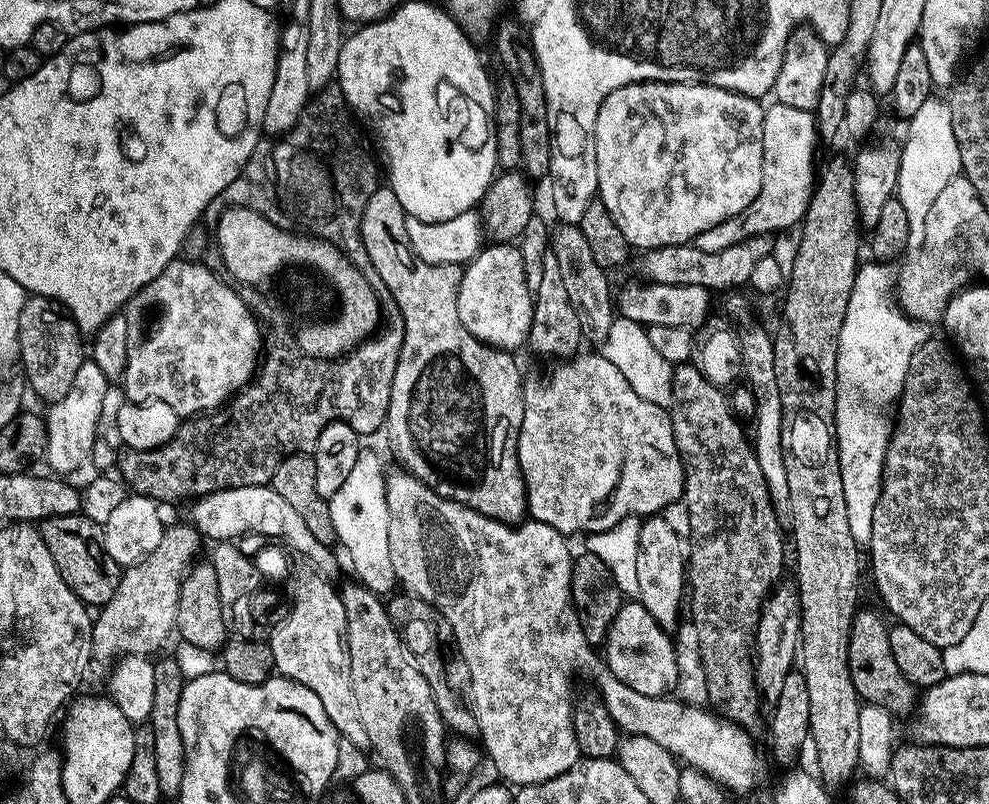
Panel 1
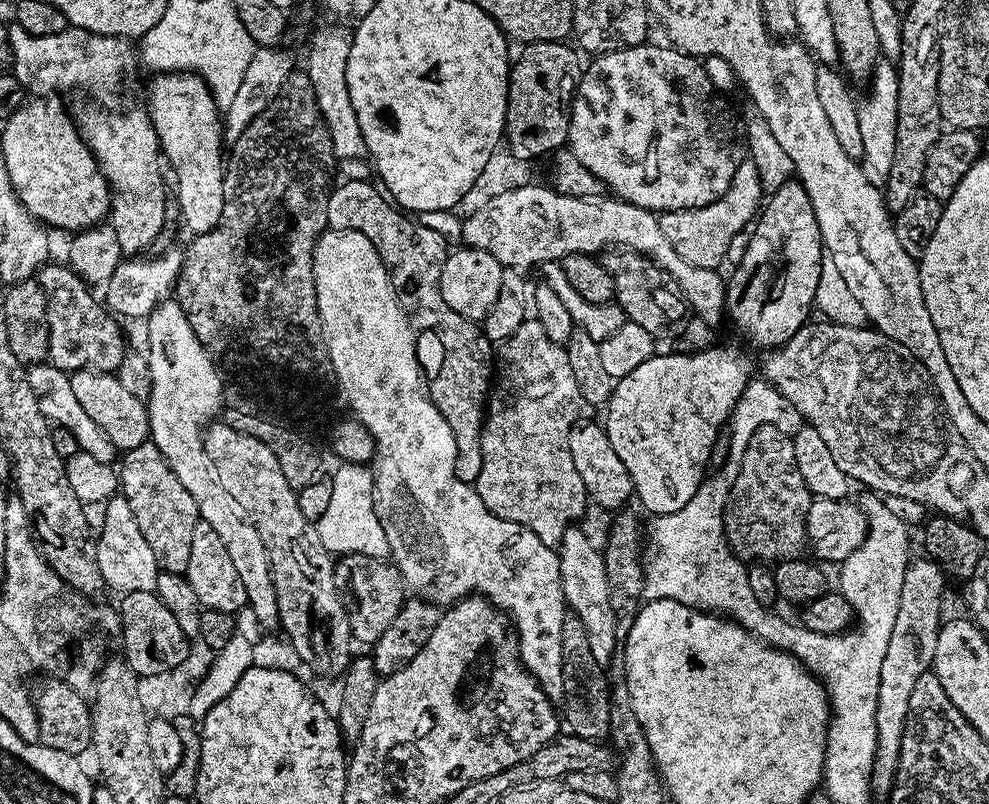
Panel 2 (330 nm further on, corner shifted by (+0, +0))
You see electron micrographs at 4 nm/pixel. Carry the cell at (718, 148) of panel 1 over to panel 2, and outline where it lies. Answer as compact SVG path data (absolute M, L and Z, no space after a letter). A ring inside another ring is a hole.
M653 42L639 44L637 48L623 48L617 52L608 52L604 56L597 56L591 61L592 65L583 69L579 77L574 99L570 104L570 115L568 117L568 143L567 147L594 174L604 183L605 189L612 188L619 199L628 204L633 204L639 208L644 208L648 212L678 212L680 210L690 210L691 208L701 208L726 194L726 190L732 184L734 170L738 170L740 161L745 159L746 152L742 147L742 132L736 129L736 120L732 117L732 108L723 100L725 98L717 88L714 87L710 79L707 78L703 70L701 61L684 53L676 51L671 46L659 48Z

